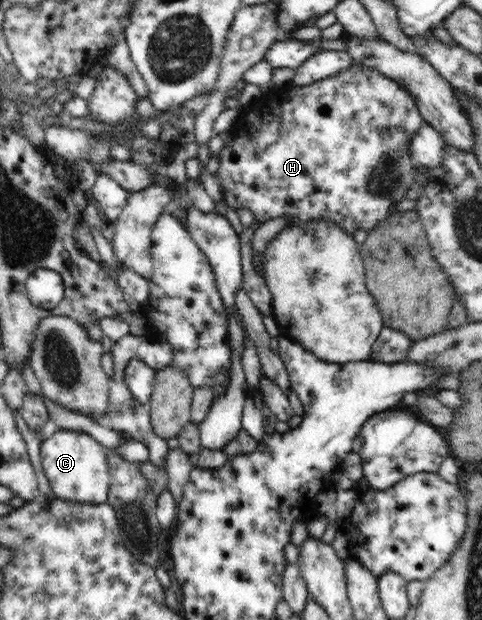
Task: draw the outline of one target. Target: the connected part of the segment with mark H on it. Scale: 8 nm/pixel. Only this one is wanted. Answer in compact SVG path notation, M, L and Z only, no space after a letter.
M353 61L346 70L338 72L336 76L328 76L328 78L306 86L289 84L286 89L288 89L287 93L274 92L263 98L256 97L238 113L236 120L234 120L232 129L230 129L232 136L221 152L218 153L219 169L216 172L220 178L220 181L217 182L220 182L219 186L223 188L222 194L226 206L237 212L238 208L248 208L260 224L274 217L288 217L287 226L299 225L304 221L328 219L334 221L338 227L351 235L359 228L370 232L380 221L394 213L390 212L390 206L406 199L406 193L416 183L417 169L416 166L412 166L408 144L410 144L409 140L418 132L418 129L426 125L427 122L414 104L414 99L404 89L402 83L398 83L357 61Z

